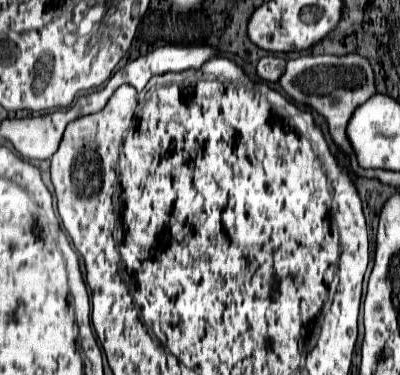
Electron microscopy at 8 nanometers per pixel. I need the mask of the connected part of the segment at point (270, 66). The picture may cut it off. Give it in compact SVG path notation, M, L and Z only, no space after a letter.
M266 56L258 62L258 76L266 82L278 82L282 72L286 70L286 60L278 56Z

